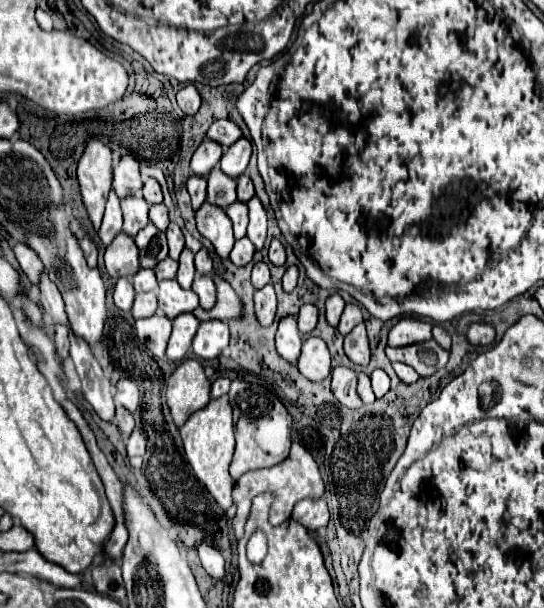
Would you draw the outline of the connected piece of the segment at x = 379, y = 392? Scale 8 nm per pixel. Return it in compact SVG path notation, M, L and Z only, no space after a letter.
M376 369L376 371L370 375L370 379L372 379L374 395L376 395L378 399L384 397L384 395L388 393L388 389L390 389L390 377L388 377L382 369Z

